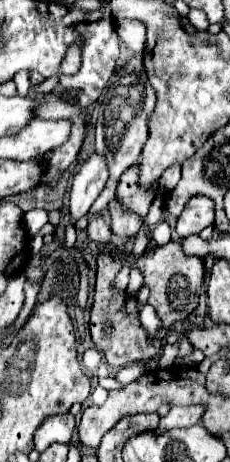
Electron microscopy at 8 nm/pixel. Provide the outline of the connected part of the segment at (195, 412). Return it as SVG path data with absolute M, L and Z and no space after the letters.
M201 406L171 408L169 414L165 418L161 418L161 424L155 430L155 434L163 434L163 430L169 430L169 428L185 428L185 426L201 424L201 416L203 416L203 408Z

